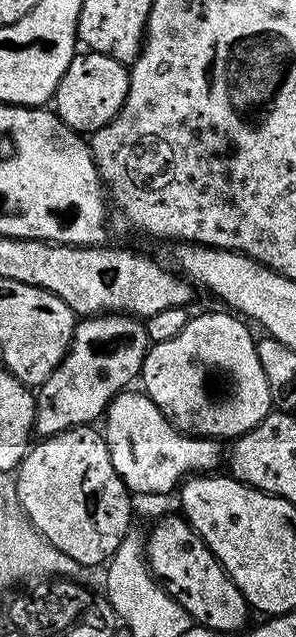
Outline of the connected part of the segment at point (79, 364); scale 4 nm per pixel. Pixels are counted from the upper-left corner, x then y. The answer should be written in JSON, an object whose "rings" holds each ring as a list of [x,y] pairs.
{"rings":[[[103,313],[81,319],[60,366],[37,387],[33,433],[40,438],[55,436],[64,429],[83,427],[99,419],[112,399],[141,375],[149,345],[145,323],[137,317]]]}

